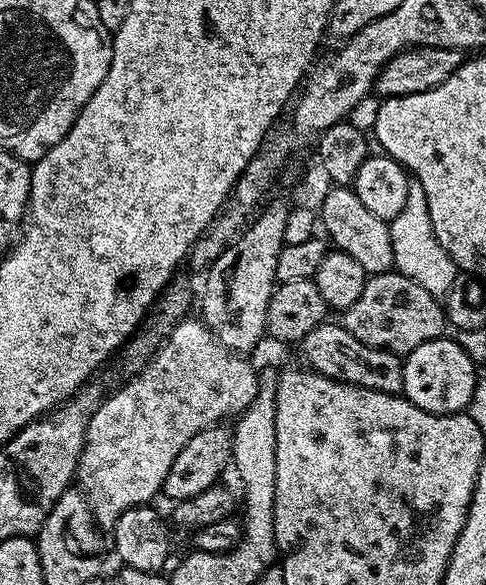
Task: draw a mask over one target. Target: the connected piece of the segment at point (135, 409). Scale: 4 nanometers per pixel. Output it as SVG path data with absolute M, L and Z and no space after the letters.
M186 318L180 321L178 325L172 330L170 334L162 341L158 347L158 351L151 357L146 364L134 373L132 380L124 386L120 392L115 392L106 397L96 408L94 414L91 415L91 421L87 427L85 434L85 442L81 450L81 458L79 459L79 471L77 473L77 488L87 497L87 501L91 504L91 513L95 519L95 523L99 525L100 529L111 530L114 529L115 523L121 514L125 514L130 508L142 508L150 505L151 500L156 495L157 497L163 491L163 483L169 474L169 466L173 466L173 458L177 458L177 454L181 454L181 446L185 446L185 442L189 442L189 438L193 438L197 434L201 434L206 428L216 427L226 416L234 417L236 414L246 410L259 392L259 373L256 365L251 365L246 355L231 352L218 338L215 337L202 319Z

